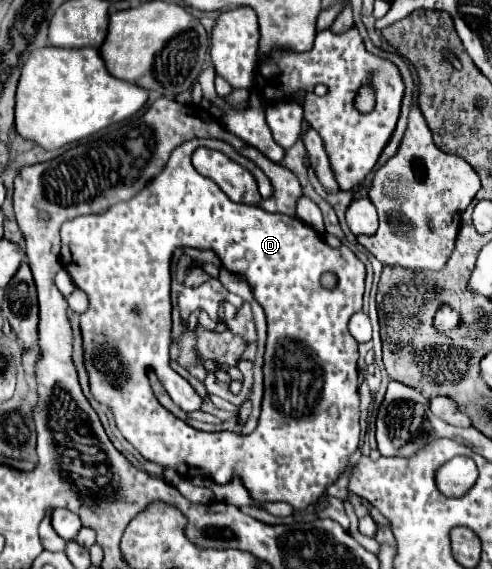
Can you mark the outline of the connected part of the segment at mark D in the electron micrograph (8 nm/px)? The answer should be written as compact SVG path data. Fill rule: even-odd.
M195 137L191 141L185 141L183 145L179 145L173 153L171 153L171 159L167 161L165 169L151 181L147 183L131 201L125 201L125 203L117 203L113 205L111 209L107 209L105 213L99 213L99 215L81 215L77 219L71 219L71 221L65 221L63 227L61 227L61 265L63 269L71 275L73 283L87 293L89 297L89 309L81 315L81 333L83 333L83 347L85 347L85 367L87 367L87 373L89 373L89 383L91 383L91 393L93 397L107 405L113 415L115 415L115 421L117 421L117 429L121 431L121 435L149 461L153 463L159 463L159 465L165 465L165 467L177 467L177 471L181 471L181 475L185 479L194 479L196 477L209 477L213 479L215 483L219 485L225 485L229 481L233 481L235 477L245 485L245 489L249 491L251 499L253 499L253 505L255 507L261 507L263 503L271 503L271 501L285 501L289 505L293 505L297 511L303 511L305 507L309 507L311 503L315 503L323 493L325 489L343 473L343 469L347 467L347 459L351 453L357 451L357 443L359 443L359 393L357 393L357 387L359 387L359 379L357 379L357 359L359 359L359 353L357 353L357 341L351 337L349 329L347 329L347 323L351 319L351 315L355 311L361 309L363 305L363 289L365 289L365 265L355 257L355 253L351 249L347 249L345 245L341 247L329 247L323 237L319 233L315 233L309 225L305 225L303 221L299 221L297 217L289 217L289 215L281 215L281 213L267 213L259 207L253 207L253 205L243 205L243 203L233 203L211 179L199 175L195 171L195 167L191 165L191 155L197 147L209 147L209 149L217 149L217 151L223 151L227 157L235 159L239 165L247 167L255 179L257 179L257 185L259 185L259 193L263 199L271 197L273 195L273 187L271 187L271 181L265 177L265 173L253 163L249 161L247 157L239 155L229 143L221 141L221 139L201 139L201 137ZM177 247L199 247L199 249L213 249L217 253L217 257L221 259L223 267L229 269L231 273L243 273L249 287L253 289L253 297L261 303L261 307L265 309L265 315L267 315L267 325L269 325L269 335L267 335L267 351L265 351L265 365L263 365L263 373L265 373L265 397L263 397L263 409L261 409L261 417L259 417L259 425L257 429L251 433L251 435L239 435L239 433L231 433L231 431L221 432L204 432L193 427L189 427L185 421L177 419L175 415L171 415L153 395L153 389L149 385L149 379L147 379L147 369L153 369L155 375L159 377L161 385L165 387L165 391L169 393L169 397L175 401L175 405L183 407L186 412L192 412L199 410L203 403L203 399L195 393L195 389L181 377L177 375L171 367L169 367L169 347L171 347L171 297L169 297L169 281L171 281L171 271L169 271L169 263L171 263L171 253L173 249ZM323 273L335 273L337 275L337 285L333 289L327 289L321 285L321 275Z

